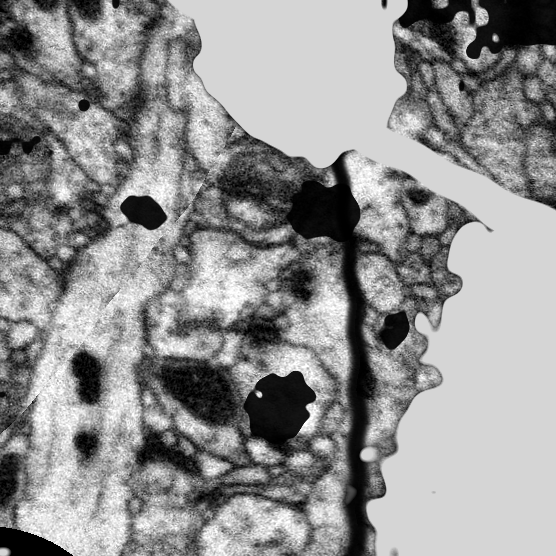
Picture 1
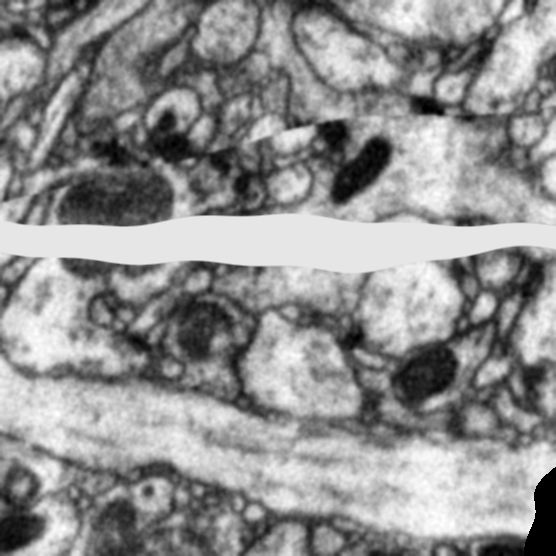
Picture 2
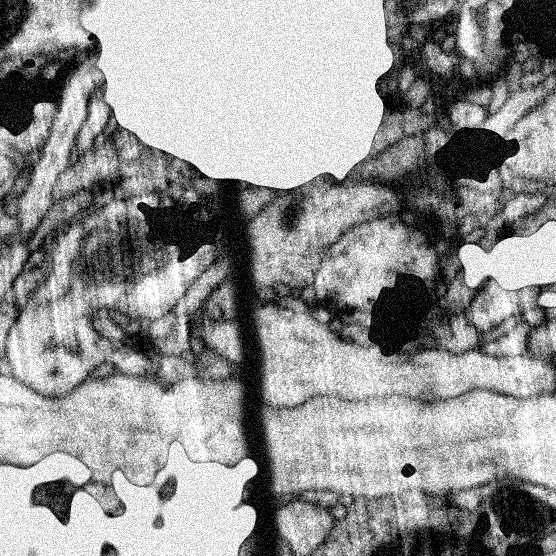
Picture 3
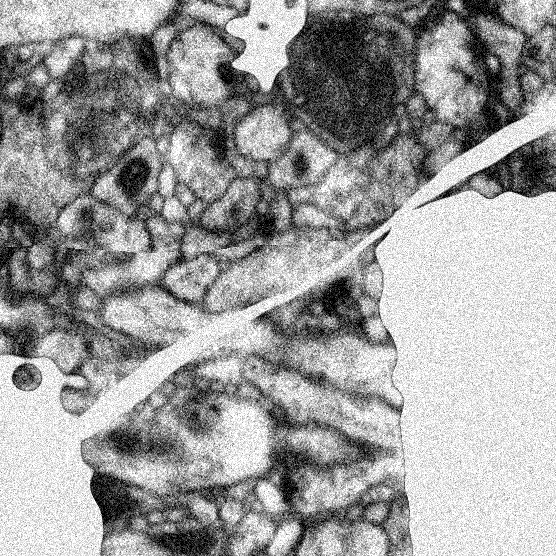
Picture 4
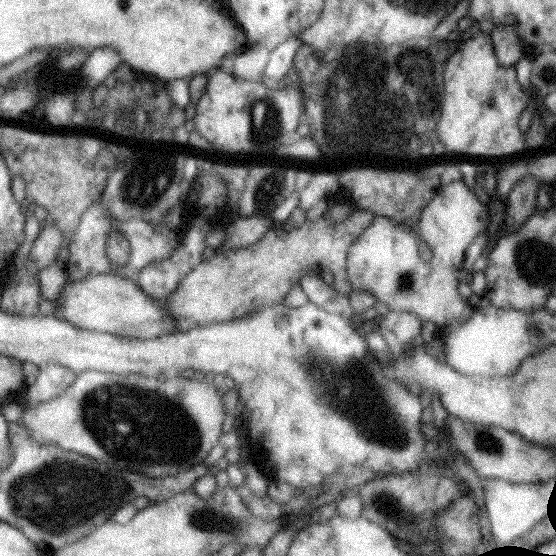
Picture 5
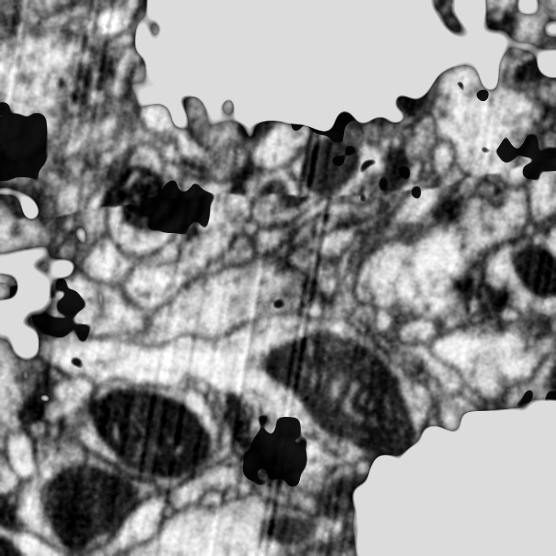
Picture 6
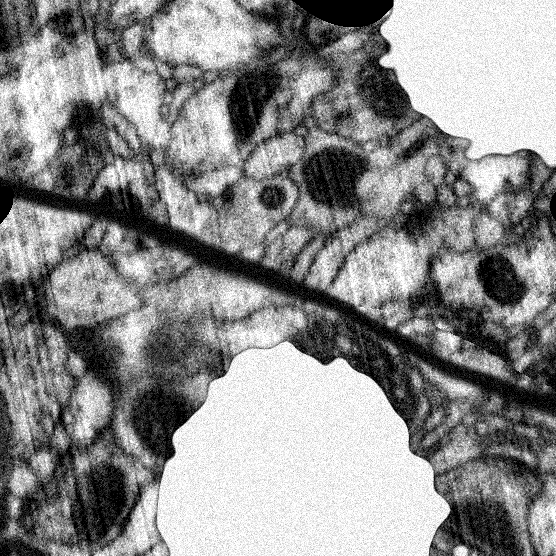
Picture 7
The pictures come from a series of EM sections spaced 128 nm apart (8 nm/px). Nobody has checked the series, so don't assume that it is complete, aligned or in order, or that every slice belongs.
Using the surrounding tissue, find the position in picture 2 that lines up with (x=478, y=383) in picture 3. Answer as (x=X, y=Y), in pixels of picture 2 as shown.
(x=488, y=430)

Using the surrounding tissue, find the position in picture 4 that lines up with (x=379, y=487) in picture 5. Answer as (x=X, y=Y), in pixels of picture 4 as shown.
(x=401, y=500)

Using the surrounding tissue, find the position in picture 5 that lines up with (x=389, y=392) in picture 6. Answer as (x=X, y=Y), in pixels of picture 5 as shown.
(x=378, y=385)

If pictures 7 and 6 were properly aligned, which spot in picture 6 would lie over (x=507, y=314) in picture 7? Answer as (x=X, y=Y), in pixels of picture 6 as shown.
(x=539, y=303)

